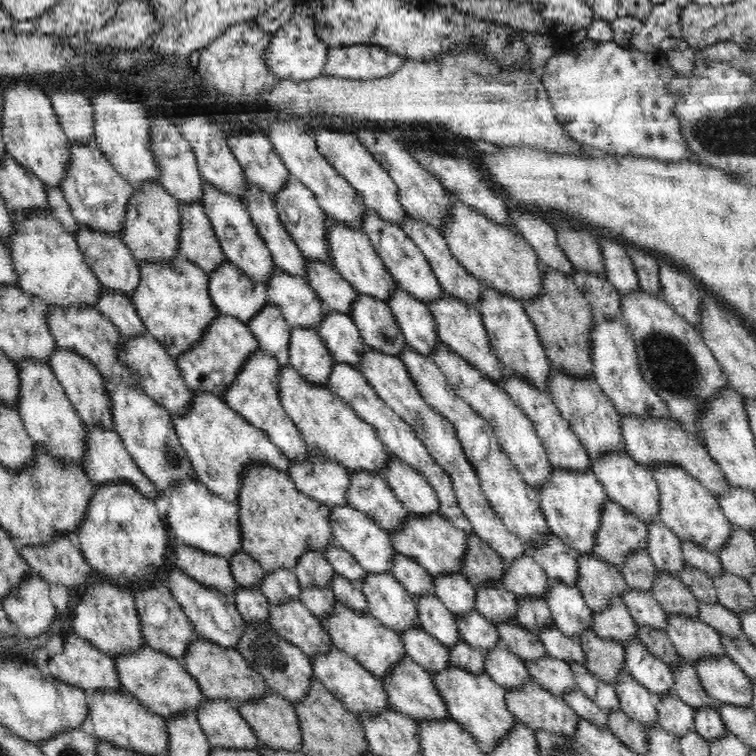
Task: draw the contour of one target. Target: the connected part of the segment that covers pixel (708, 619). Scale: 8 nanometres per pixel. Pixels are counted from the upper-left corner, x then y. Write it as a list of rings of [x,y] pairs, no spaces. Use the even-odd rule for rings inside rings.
[[[698,600],[698,614],[702,622],[712,626],[719,634],[726,635],[732,639],[745,638],[740,617],[735,612],[728,610],[724,605],[710,604]]]

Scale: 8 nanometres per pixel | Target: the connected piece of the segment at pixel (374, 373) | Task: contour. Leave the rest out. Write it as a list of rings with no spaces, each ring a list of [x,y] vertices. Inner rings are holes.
[[[364,348],[364,354],[360,358],[358,370],[368,379],[378,396],[402,417],[415,430],[415,435],[426,445],[428,452],[452,477],[452,484],[460,509],[472,524],[474,534],[486,542],[492,550],[500,554],[506,564],[514,563],[526,553],[526,549],[518,536],[514,535],[503,524],[501,517],[494,511],[489,500],[484,495],[480,486],[480,479],[472,463],[468,461],[462,443],[458,439],[454,425],[446,420],[440,413],[426,404],[420,391],[414,385],[414,381],[406,369],[406,365],[400,357],[378,352],[373,348]]]

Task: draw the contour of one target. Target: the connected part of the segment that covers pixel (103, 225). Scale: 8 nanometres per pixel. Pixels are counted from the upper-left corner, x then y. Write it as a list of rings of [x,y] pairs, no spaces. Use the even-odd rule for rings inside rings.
[[[71,144],[71,166],[60,184],[70,210],[79,224],[120,237],[128,202],[134,196],[134,187],[114,168],[95,145]]]

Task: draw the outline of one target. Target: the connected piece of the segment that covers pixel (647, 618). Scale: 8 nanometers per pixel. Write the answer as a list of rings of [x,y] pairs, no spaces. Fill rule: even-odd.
[[[628,588],[622,594],[621,599],[637,624],[666,631],[668,626],[667,612],[660,606],[656,597],[649,592],[638,592],[633,588]]]

